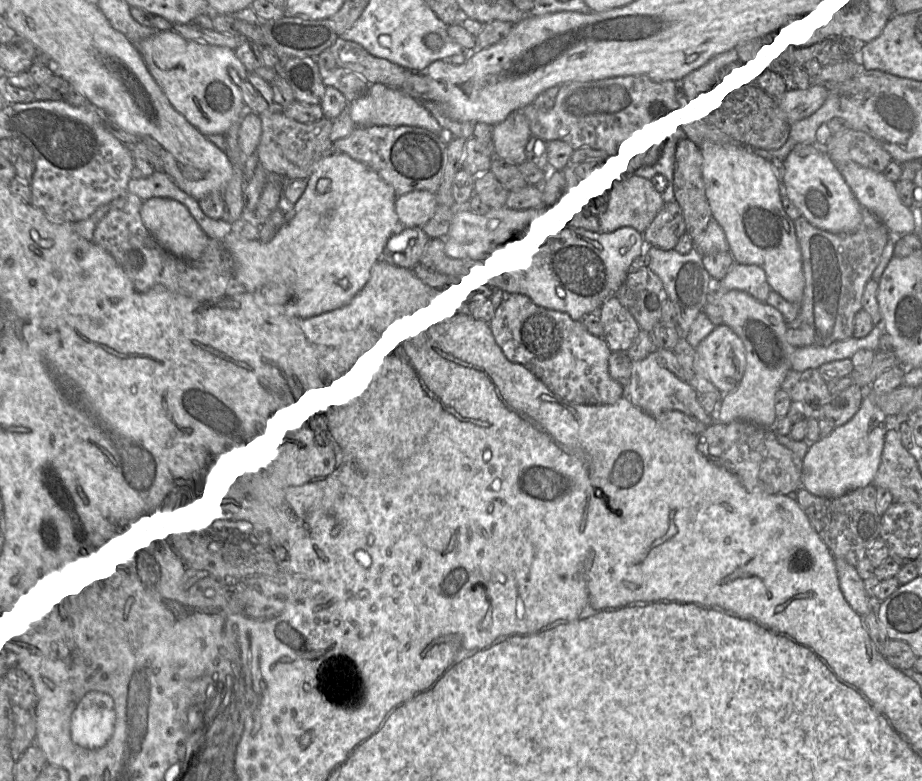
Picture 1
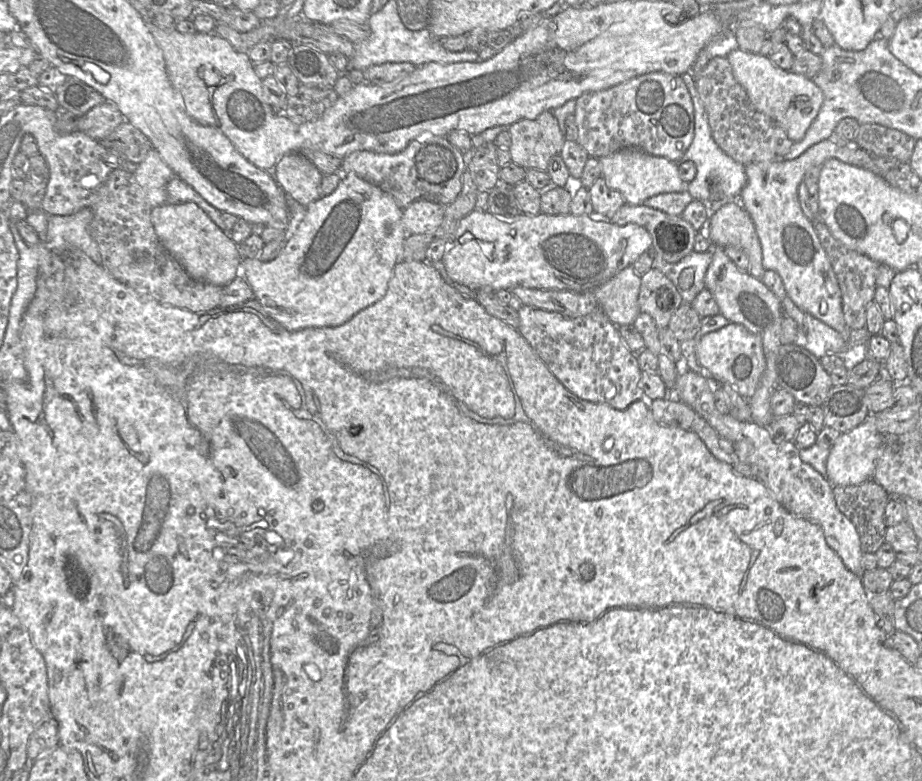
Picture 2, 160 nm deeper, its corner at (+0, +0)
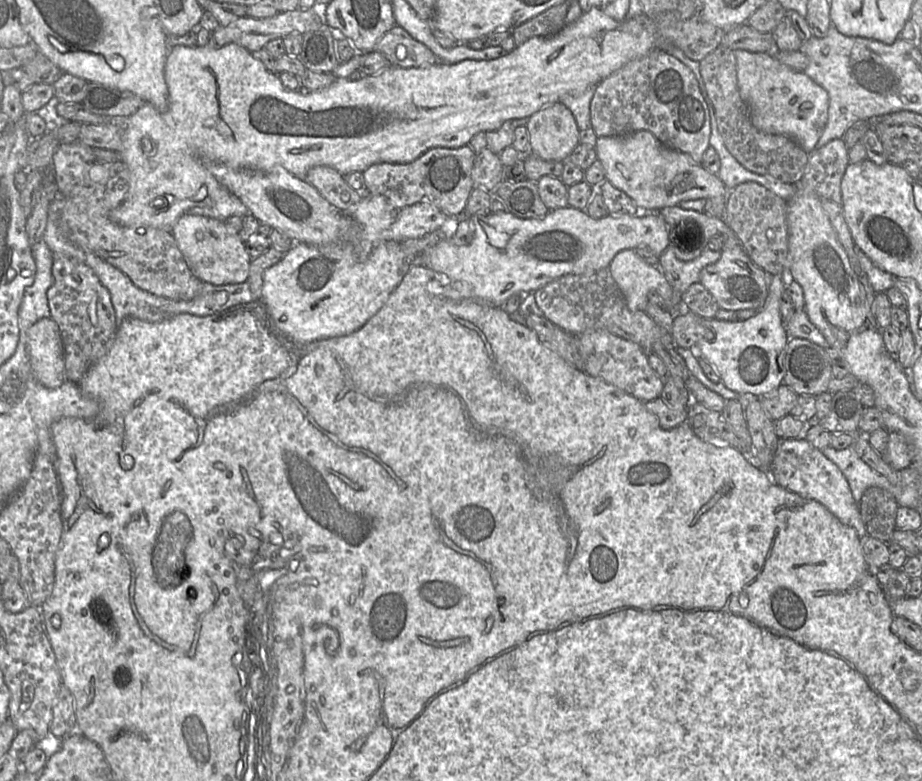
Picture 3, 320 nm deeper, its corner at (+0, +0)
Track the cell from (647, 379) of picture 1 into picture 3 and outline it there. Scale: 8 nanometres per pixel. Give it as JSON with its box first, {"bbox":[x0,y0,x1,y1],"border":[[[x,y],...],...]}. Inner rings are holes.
{"bbox":[768,439,868,538],"border":[[[779,439],[770,469],[768,471],[772,480],[777,485],[802,497],[818,501],[824,505],[841,523],[853,528],[860,538],[868,535],[860,515],[858,502],[856,500],[854,501],[846,478],[831,460],[824,456],[820,450],[814,448],[805,439]]]}

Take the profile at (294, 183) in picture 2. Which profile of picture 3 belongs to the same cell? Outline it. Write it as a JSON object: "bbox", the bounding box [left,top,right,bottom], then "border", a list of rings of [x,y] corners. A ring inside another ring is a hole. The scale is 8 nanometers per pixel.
{"bbox":[305,166,362,211],"border":[[[315,166],[305,177],[331,205],[341,211],[361,201],[362,195],[353,190],[344,180],[343,176],[335,169],[328,166]]]}

